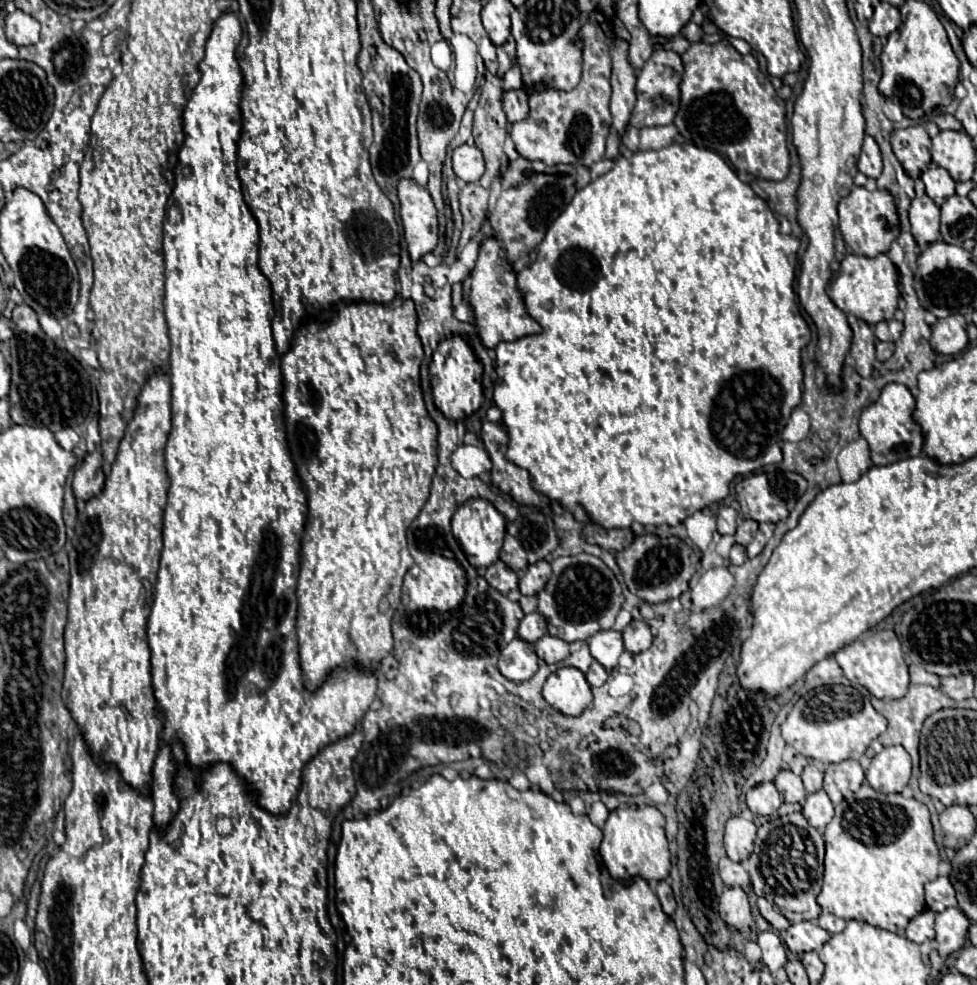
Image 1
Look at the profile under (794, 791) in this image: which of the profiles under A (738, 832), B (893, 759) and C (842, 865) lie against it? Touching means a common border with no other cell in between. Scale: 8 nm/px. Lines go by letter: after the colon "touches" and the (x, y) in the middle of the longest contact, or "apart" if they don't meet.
A: apart
B: apart
C: apart

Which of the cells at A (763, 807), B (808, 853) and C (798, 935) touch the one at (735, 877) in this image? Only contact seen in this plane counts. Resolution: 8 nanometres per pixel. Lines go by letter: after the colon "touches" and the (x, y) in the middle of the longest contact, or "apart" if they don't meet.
A: apart
B: touches (749, 876)
C: apart

